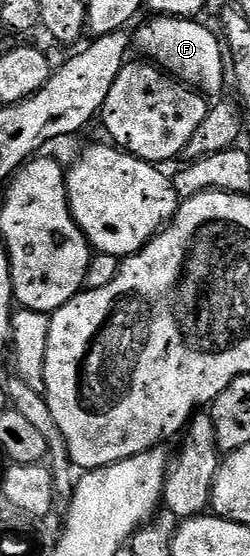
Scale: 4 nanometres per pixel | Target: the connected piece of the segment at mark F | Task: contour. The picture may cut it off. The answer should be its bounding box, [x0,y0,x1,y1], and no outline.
[133,16,227,97]

